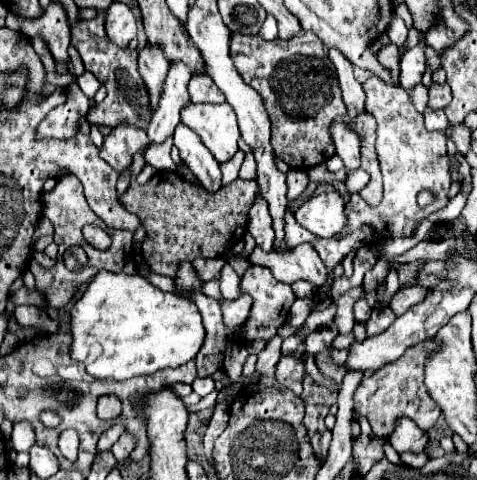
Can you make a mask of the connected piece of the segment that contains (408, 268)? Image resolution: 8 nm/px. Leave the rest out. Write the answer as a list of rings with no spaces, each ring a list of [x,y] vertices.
[[[416,261],[416,263],[408,263],[408,265],[394,265],[394,269],[398,269],[398,279],[400,279],[400,285],[404,283],[410,283],[412,281],[416,283],[416,271],[422,267],[422,261]]]

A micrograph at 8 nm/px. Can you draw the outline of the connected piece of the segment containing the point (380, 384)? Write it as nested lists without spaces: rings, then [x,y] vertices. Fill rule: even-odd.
[[[434,339],[422,341],[420,345],[412,345],[406,349],[400,361],[396,361],[394,365],[384,365],[384,369],[378,369],[374,375],[362,379],[362,383],[354,391],[354,421],[358,421],[360,417],[368,419],[374,435],[386,439],[394,433],[396,419],[400,417],[412,419],[422,431],[432,429],[442,411],[436,405],[436,401],[432,401],[432,397],[428,395],[428,389],[424,385],[424,367],[428,355],[436,353],[436,349],[440,349],[440,345]]]

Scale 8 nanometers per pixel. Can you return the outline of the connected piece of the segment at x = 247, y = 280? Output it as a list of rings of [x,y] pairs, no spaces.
[[[252,265],[242,281],[242,293],[250,293],[254,299],[252,311],[246,319],[246,337],[248,339],[270,339],[276,335],[276,329],[286,323],[286,307],[296,301],[290,285],[274,279],[270,269]]]

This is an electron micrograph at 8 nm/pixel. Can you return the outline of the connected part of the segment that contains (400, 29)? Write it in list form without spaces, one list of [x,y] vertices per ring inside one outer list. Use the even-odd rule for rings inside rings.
[[[394,13],[394,19],[392,19],[392,23],[390,23],[390,27],[388,27],[388,37],[390,37],[390,41],[400,49],[400,55],[402,55],[402,51],[406,49],[406,39],[408,39],[408,29],[406,29],[406,25],[404,25],[404,21]]]

